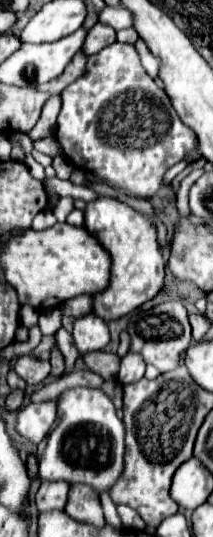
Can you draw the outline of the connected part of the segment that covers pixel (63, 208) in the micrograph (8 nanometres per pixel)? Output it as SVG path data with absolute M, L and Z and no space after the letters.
M60 198L58 206L54 208L54 216L58 218L58 222L64 222L66 216L72 212L74 208L74 198Z

